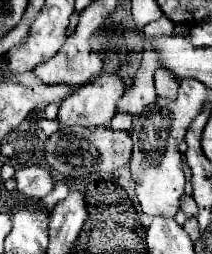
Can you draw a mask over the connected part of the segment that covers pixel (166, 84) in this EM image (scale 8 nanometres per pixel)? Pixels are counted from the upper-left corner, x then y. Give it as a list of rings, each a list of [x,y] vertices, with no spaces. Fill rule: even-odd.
[[[158,68],[158,70],[156,70],[156,74],[154,74],[154,84],[156,84],[158,98],[176,100],[180,80],[174,80],[174,76],[170,76],[170,72],[166,72],[166,68]]]

